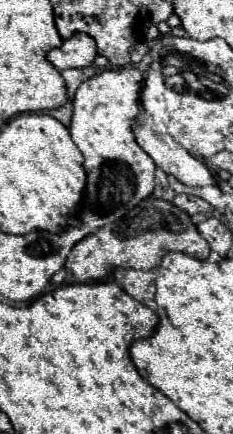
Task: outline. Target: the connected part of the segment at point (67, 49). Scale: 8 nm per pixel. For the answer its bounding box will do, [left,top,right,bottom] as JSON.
[46,32,96,70]

